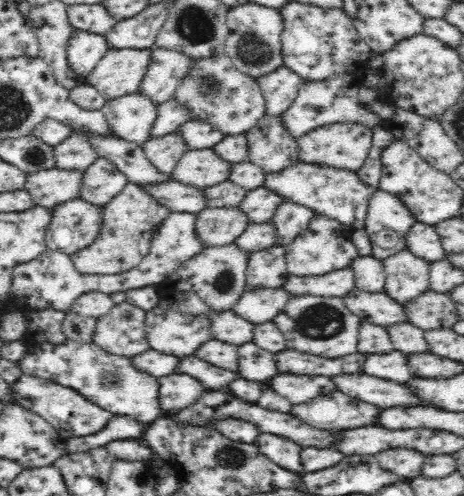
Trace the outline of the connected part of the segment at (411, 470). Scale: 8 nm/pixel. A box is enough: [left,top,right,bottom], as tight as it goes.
[376,450,424,478]

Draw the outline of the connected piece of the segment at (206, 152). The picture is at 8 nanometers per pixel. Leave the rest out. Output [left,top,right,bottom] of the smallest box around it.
[171,149,231,189]

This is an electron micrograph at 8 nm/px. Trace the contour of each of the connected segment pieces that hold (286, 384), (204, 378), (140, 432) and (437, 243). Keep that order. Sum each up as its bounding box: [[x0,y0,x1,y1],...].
[[270,374,336,404],[174,354,238,390],[64,415,146,453],[404,222,445,262]]

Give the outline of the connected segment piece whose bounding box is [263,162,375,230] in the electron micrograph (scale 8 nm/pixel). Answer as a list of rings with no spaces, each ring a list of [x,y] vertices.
[[[298,162],[276,173],[266,173],[264,188],[278,194],[286,202],[312,209],[315,213],[349,225],[353,230],[363,229],[367,208],[375,188],[365,186],[356,171],[338,170],[328,166],[316,166]]]

